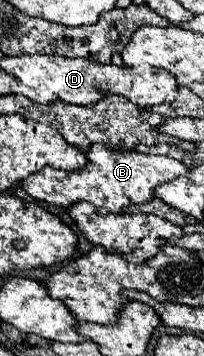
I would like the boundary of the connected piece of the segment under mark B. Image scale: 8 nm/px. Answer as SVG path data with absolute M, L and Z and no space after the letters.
M91 144L87 150L81 150L81 152L87 158L87 164L83 168L65 172L65 170L47 166L41 172L35 172L33 176L23 178L21 188L35 200L41 200L47 204L67 208L79 200L85 200L103 212L119 214L121 208L125 208L127 204L143 204L151 200L153 198L151 192L157 184L163 184L187 172L187 166L183 162L169 156L139 154L135 150L117 152L107 148L105 144Z

